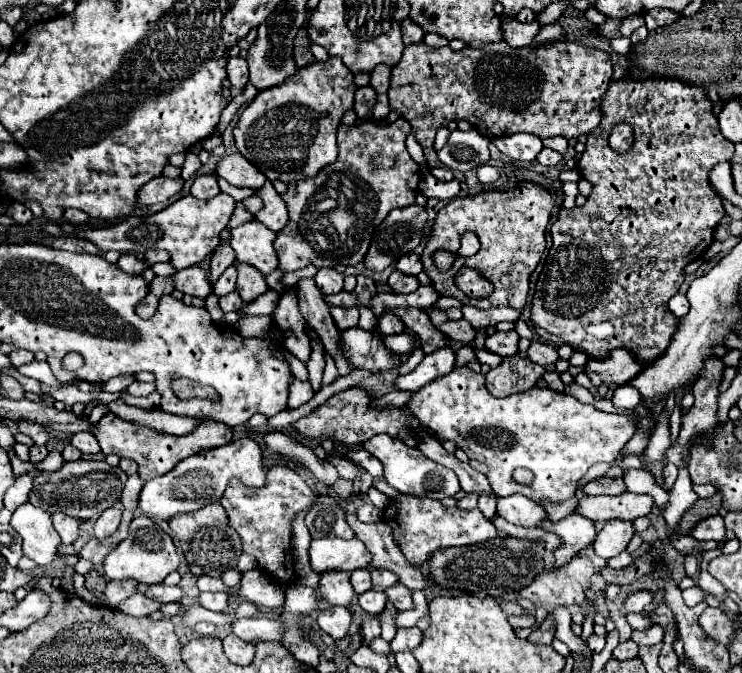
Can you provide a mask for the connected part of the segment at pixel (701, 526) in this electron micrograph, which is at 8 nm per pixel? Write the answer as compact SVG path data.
M720 515L708 517L704 521L700 521L694 531L692 537L696 541L716 541L718 545L726 543L726 529L724 529L724 519Z

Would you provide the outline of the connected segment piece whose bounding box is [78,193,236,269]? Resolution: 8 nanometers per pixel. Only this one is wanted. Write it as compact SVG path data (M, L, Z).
M218 193L210 201L200 201L192 195L186 195L154 215L146 215L146 217L132 215L112 227L84 229L78 233L78 237L92 241L102 253L114 249L120 253L132 253L136 257L142 257L148 249L164 249L170 253L170 263L176 269L186 269L198 265L200 261L204 261L206 255L216 251L220 243L220 231L228 225L234 207L236 201L226 193Z

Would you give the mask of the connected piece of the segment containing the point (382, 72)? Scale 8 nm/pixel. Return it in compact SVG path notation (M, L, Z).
M374 67L374 71L370 73L372 79L370 79L370 85L374 87L374 91L378 93L386 93L388 91L388 85L390 85L390 67Z

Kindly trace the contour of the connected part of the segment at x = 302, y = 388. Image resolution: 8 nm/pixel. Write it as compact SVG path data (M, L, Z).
M294 379L290 385L290 397L288 397L288 409L296 409L304 403L308 403L312 397L316 395L316 391L310 387L308 381L298 381Z

